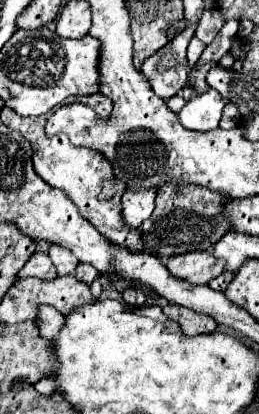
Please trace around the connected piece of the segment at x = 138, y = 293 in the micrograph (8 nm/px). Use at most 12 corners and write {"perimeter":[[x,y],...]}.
{"perimeter":[[130,287],[122,293],[128,305],[144,305],[142,289]]}

